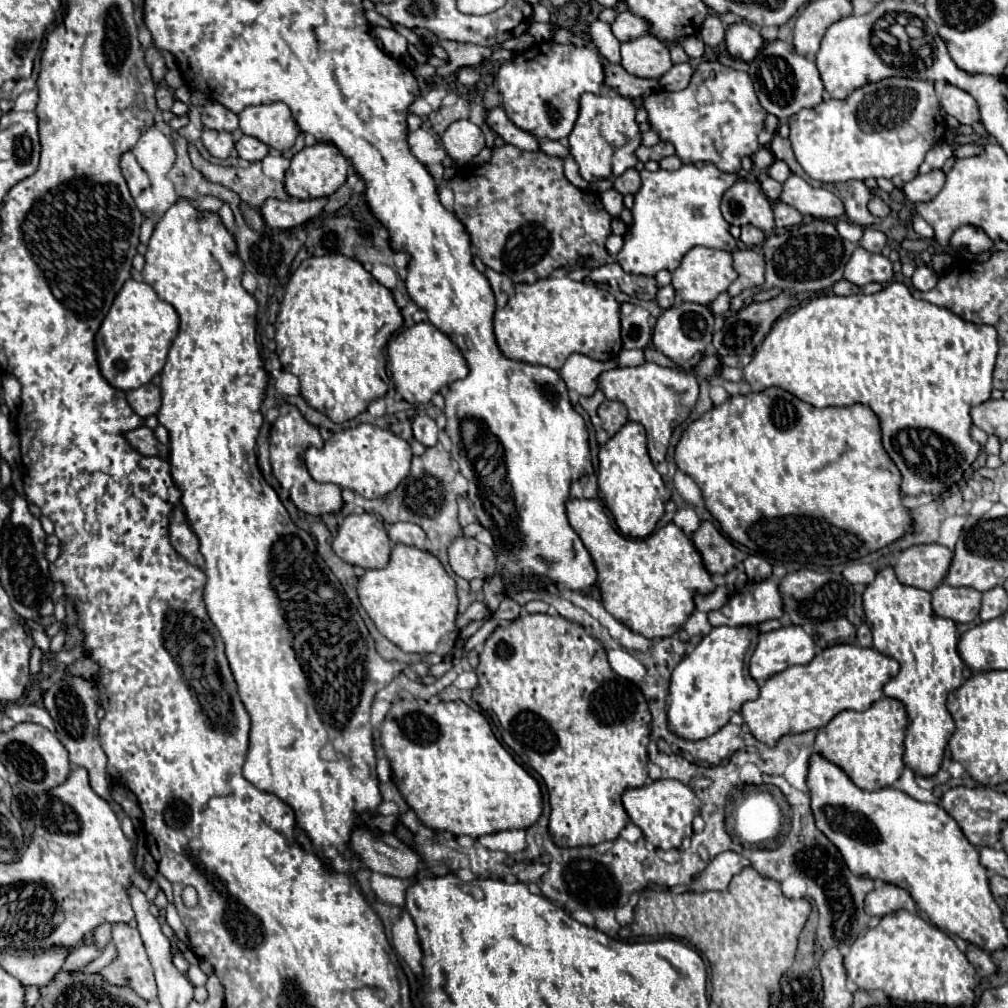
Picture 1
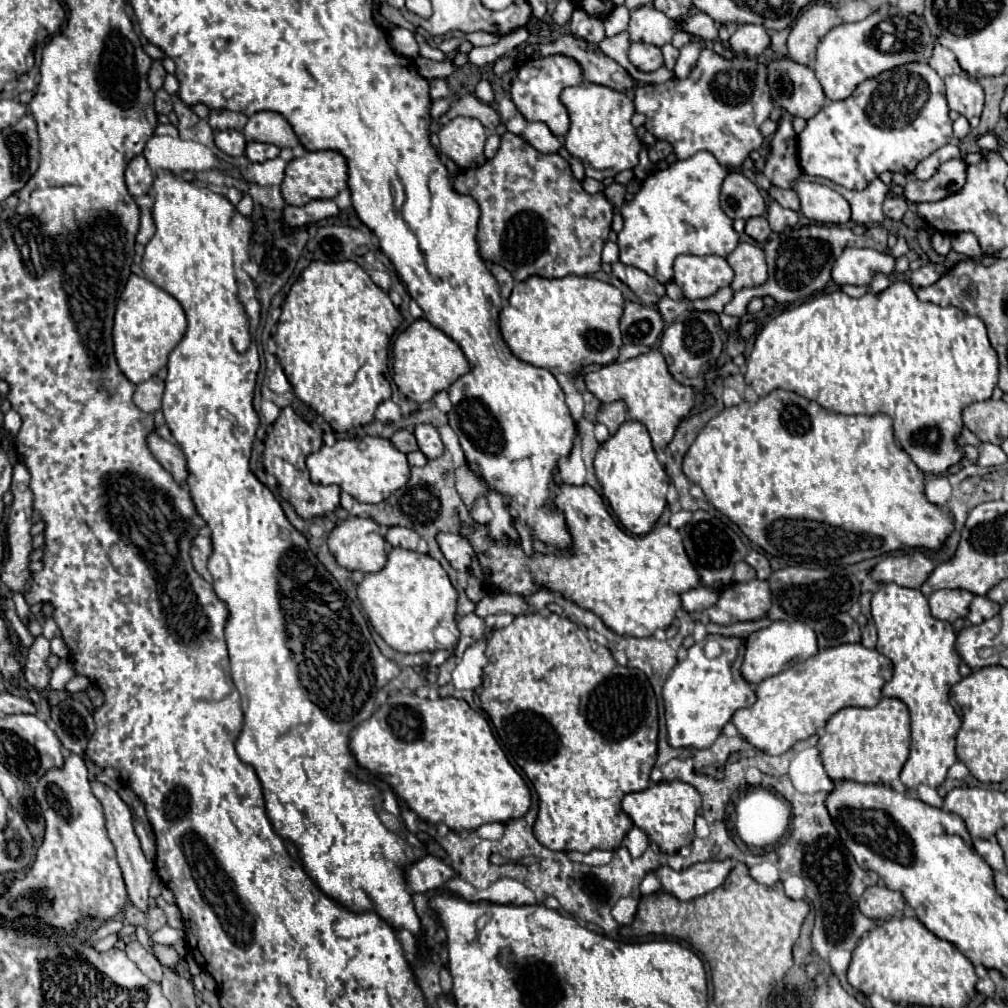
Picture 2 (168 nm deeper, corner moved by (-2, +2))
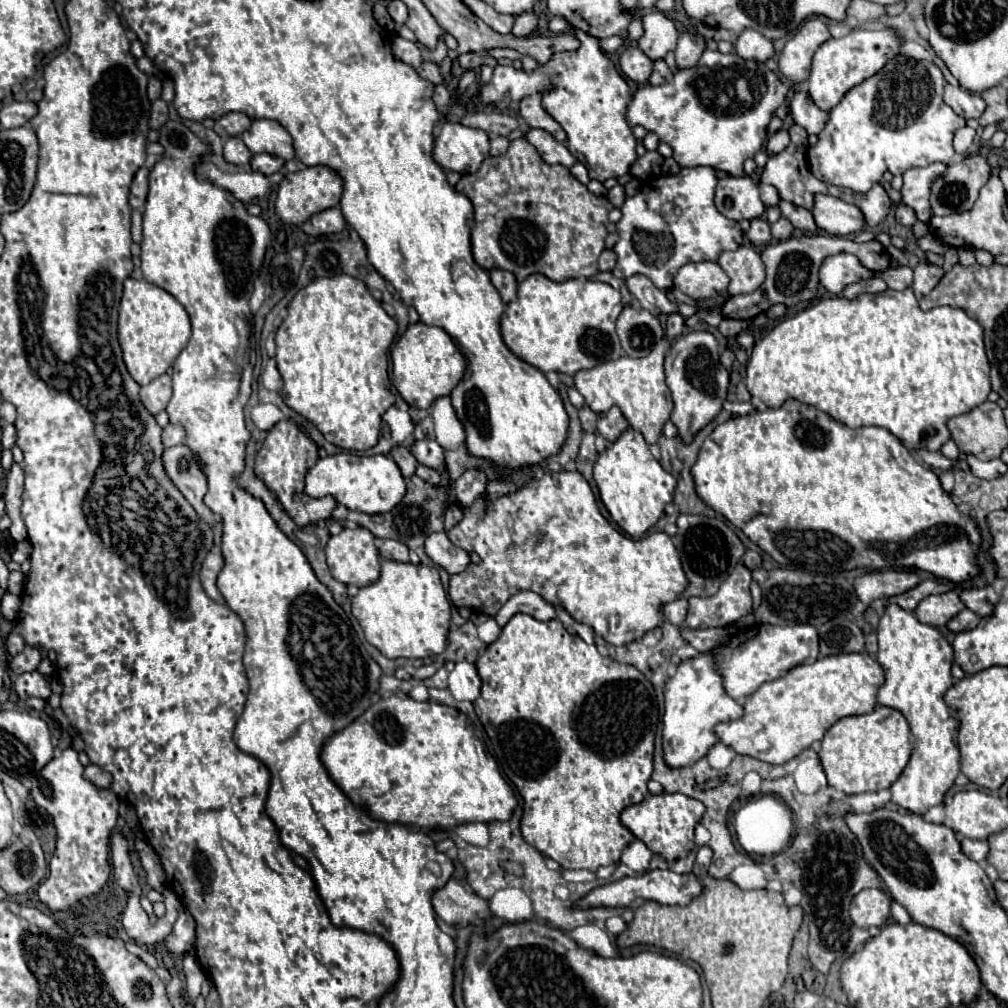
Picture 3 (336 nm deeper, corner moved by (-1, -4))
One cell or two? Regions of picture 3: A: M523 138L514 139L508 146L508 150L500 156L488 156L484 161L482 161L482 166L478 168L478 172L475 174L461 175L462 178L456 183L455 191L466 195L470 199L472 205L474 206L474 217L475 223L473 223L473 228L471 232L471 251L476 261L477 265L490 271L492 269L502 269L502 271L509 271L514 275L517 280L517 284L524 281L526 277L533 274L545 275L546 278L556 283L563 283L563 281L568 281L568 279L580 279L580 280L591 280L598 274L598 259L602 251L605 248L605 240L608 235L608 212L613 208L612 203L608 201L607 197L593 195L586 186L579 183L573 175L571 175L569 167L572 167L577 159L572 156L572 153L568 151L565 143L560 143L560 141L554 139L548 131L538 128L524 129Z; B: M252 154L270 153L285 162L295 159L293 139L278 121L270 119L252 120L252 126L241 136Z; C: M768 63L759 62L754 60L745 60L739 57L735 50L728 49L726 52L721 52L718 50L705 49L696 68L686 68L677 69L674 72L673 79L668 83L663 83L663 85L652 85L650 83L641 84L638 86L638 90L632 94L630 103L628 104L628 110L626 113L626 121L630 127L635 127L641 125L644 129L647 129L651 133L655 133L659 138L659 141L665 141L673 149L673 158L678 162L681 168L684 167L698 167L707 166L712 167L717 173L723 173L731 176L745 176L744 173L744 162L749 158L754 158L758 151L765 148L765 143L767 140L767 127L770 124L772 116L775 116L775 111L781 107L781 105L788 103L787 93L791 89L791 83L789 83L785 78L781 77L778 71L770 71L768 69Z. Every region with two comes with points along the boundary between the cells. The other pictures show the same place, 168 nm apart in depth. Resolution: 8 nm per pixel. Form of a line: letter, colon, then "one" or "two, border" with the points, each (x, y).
A: two, border (523, 138), (547, 162), (550, 164), (558, 163), (568, 168)
B: one
C: one

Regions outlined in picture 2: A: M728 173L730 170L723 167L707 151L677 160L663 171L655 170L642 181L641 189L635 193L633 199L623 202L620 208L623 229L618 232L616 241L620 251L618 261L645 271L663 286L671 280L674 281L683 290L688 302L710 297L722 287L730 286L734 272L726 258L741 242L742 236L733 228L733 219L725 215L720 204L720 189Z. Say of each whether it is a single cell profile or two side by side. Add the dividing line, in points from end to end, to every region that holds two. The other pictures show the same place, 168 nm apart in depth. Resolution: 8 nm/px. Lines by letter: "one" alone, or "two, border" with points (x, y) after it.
A: two, border (725, 258), (717, 254), (679, 254), (673, 261), (672, 280)

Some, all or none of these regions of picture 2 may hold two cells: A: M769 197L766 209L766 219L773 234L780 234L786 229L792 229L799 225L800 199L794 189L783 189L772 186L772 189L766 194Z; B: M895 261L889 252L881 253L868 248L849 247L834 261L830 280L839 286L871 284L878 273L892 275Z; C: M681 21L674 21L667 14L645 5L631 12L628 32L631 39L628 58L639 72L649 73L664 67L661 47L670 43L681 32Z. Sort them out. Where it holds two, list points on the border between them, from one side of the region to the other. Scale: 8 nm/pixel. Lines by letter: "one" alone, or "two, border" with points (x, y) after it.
A: two, border (769, 199), (776, 200), (786, 208), (799, 212)
B: one
C: two, border (631, 42), (642, 41), (660, 47)

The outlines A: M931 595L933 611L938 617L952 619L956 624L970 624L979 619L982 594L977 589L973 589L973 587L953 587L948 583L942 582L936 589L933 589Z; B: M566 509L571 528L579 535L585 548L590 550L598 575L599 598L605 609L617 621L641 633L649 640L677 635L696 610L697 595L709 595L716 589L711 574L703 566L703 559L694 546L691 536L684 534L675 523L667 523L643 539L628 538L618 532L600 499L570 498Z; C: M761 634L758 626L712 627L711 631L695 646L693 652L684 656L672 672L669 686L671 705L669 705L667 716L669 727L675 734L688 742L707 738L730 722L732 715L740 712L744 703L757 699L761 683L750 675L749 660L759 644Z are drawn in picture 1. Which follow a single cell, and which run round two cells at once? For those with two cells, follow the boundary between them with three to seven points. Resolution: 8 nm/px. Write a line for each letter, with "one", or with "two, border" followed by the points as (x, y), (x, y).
A: one
B: one
C: one

